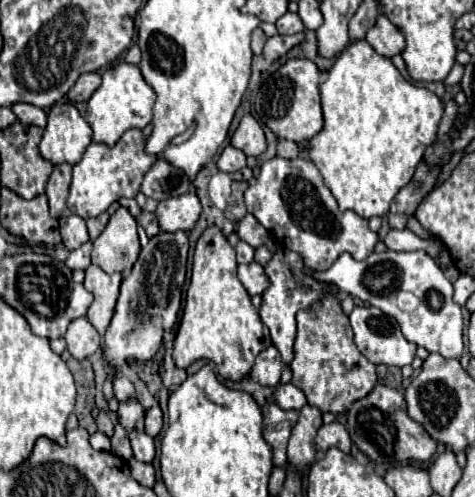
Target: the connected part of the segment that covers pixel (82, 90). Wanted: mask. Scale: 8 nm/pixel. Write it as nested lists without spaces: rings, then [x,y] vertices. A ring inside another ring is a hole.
[[[87,72],[81,74],[79,80],[75,82],[75,86],[69,90],[69,100],[71,102],[87,102],[91,98],[91,94],[99,88],[101,76],[97,72]]]

